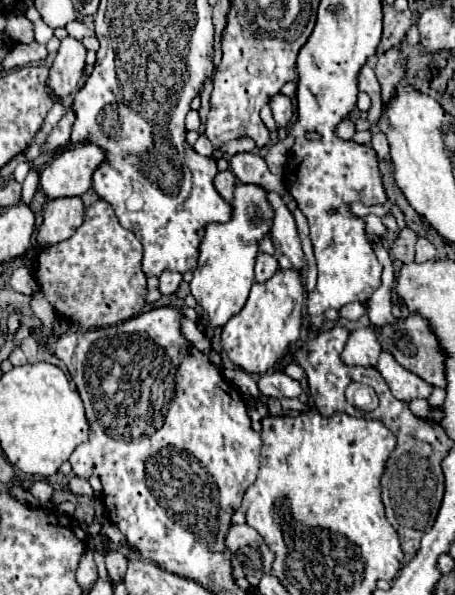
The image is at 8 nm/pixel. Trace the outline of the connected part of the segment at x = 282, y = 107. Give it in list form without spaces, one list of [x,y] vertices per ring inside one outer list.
[[[277,94],[271,98],[269,102],[271,110],[273,110],[273,118],[277,122],[279,128],[287,128],[291,124],[291,116],[293,116],[293,102],[289,96],[283,96],[283,94]]]

